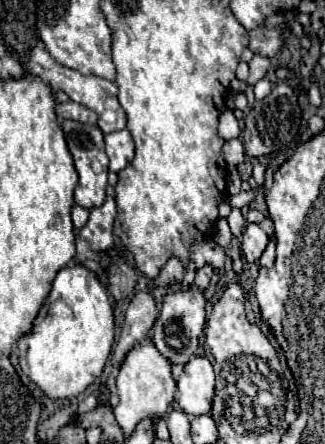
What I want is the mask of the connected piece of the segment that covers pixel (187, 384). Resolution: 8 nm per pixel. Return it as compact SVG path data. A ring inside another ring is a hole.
M194 357L184 367L178 379L178 405L190 415L198 417L210 413L214 399L214 369L206 357Z

